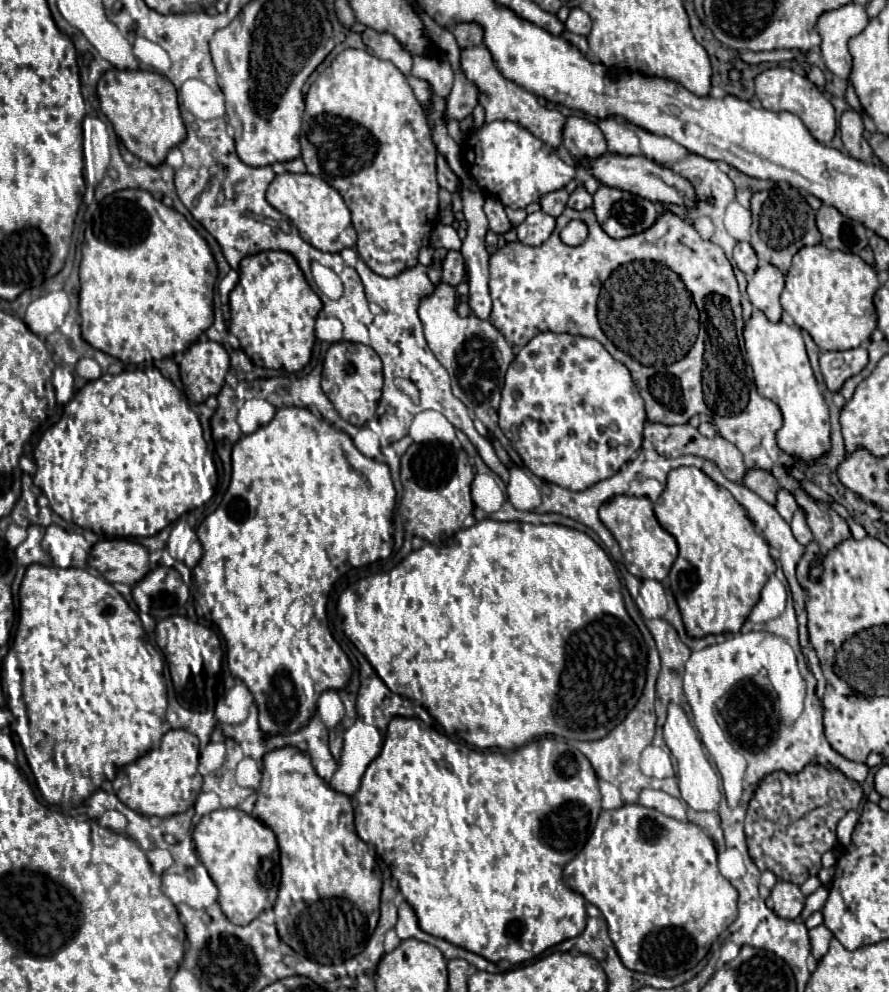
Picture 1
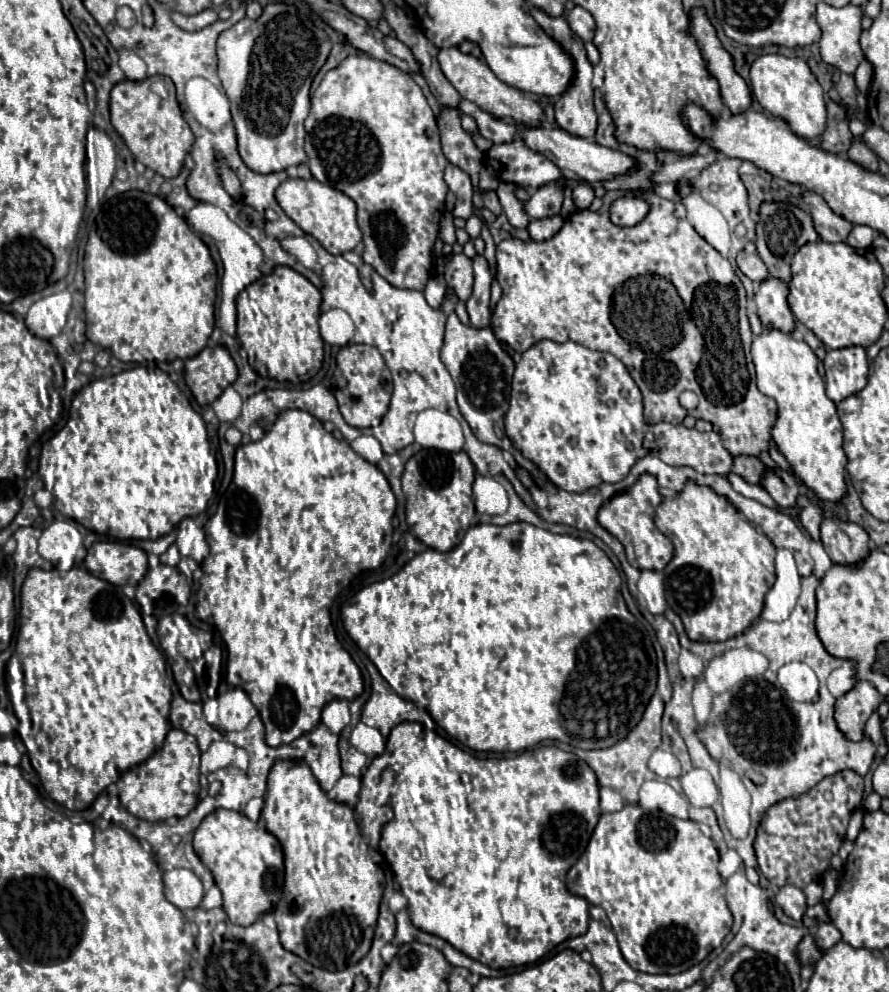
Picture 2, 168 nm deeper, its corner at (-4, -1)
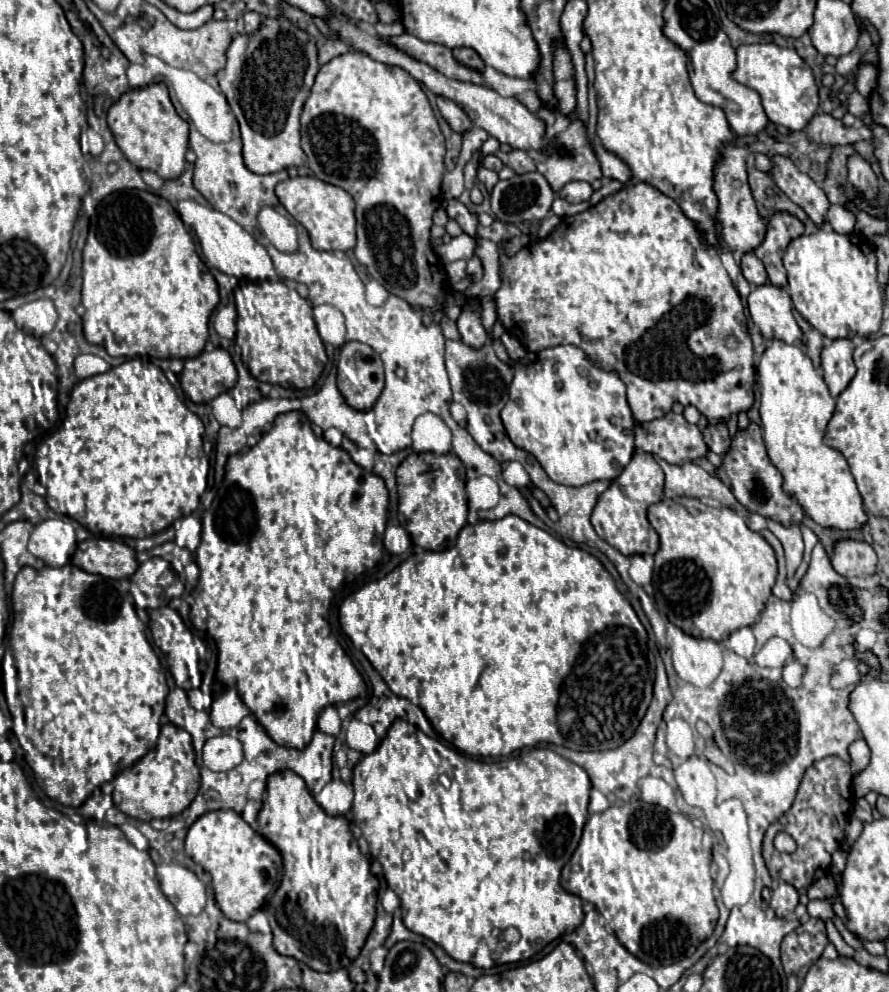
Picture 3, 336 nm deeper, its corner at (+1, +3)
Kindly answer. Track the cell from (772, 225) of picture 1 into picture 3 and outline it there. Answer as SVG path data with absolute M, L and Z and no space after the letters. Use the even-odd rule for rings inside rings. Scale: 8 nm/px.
M774 212L766 226L764 242L754 250L754 254L764 262L768 278L776 286L786 286L786 270L782 264L782 254L790 240L804 234L804 224L788 214L788 212Z

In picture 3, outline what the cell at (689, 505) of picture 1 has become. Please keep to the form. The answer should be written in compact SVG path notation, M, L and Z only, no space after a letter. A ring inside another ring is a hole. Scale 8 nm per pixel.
M664 498L656 504L652 504L648 508L648 520L652 524L652 528L658 532L660 536L660 550L654 554L654 560L656 560L656 566L654 566L654 598L656 598L656 606L658 610L662 610L662 614L674 624L678 626L680 630L684 630L686 634L692 634L694 638L710 638L710 640L726 640L734 630L738 628L744 628L744 626L752 626L758 618L758 614L764 610L764 604L766 600L770 598L772 594L772 586L776 582L776 574L778 574L778 568L776 568L776 556L774 556L774 550L772 546L764 540L762 534L758 532L752 532L746 522L742 520L742 516L738 516L734 510L728 510L728 514L724 514L722 508L712 508L712 506L706 506L702 504L698 498Z

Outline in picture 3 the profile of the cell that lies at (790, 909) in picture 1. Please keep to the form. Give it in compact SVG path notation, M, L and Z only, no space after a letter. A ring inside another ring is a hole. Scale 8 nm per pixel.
M780 882L774 890L772 890L772 900L770 906L774 908L776 916L780 918L790 918L794 914L794 908L798 906L798 890L792 884Z

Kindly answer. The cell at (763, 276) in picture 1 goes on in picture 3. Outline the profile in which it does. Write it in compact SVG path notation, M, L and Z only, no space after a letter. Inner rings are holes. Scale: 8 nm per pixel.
M770 282L756 286L748 296L748 310L766 340L776 338L786 344L802 340L802 330L792 314L790 294L784 288Z

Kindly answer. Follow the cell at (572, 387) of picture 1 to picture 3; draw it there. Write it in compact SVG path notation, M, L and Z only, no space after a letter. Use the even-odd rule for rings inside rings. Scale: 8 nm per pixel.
M560 344L560 346L554 346L554 348L544 348L540 352L528 352L522 360L516 360L512 364L512 370L514 370L514 380L512 380L512 386L510 386L510 400L506 402L506 406L502 410L502 422L504 422L504 428L510 436L510 440L514 442L514 446L530 452L540 462L540 466L546 470L546 474L558 484L584 486L584 484L596 482L596 480L616 480L620 476L620 472L624 470L624 466L634 456L634 416L632 416L632 410L628 406L628 400L626 400L626 386L620 380L618 372L600 368L598 364L594 364L588 358L588 354L584 350L580 350L578 346L572 346L572 344Z

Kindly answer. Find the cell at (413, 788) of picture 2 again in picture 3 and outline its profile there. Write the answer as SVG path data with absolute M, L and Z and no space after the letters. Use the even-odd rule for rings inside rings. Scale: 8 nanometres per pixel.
M400 720L388 728L380 746L354 766L352 786L352 820L360 826L372 858L382 864L388 886L398 894L404 924L440 944L454 960L478 968L528 960L584 920L582 900L560 886L560 870L580 842L592 784L584 768L554 750L530 748L504 764L502 760L484 762L460 754ZM510 926L520 932L516 944L504 940L502 930Z

